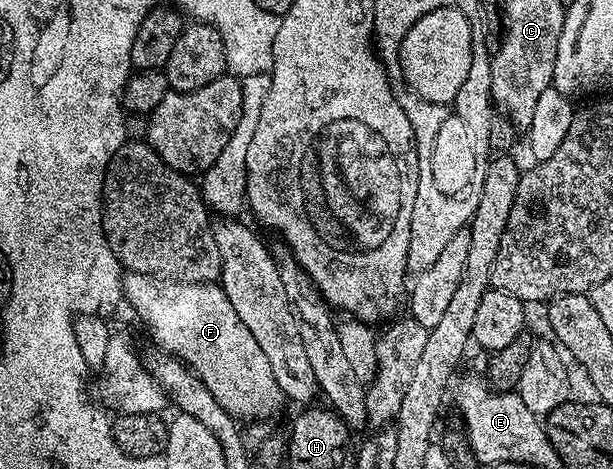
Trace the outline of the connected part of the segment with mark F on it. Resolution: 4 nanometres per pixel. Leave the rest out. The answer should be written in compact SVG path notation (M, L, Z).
M124 272L123 296L126 304L131 304L132 311L147 324L152 339L159 344L156 346L178 357L209 387L213 399L225 407L229 416L243 423L271 419L285 405L265 351L257 347L257 339L249 335L249 327L237 319L237 311L233 311L233 303L229 303L222 284L164 283L140 273Z

